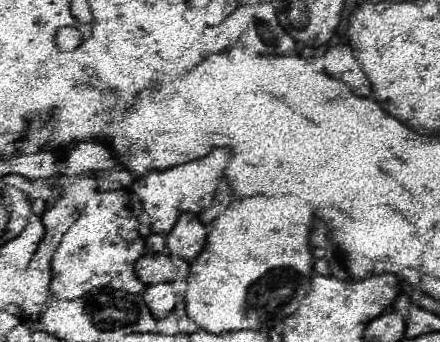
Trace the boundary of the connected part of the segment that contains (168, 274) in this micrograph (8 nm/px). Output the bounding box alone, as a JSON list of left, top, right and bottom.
[135,252,177,284]

